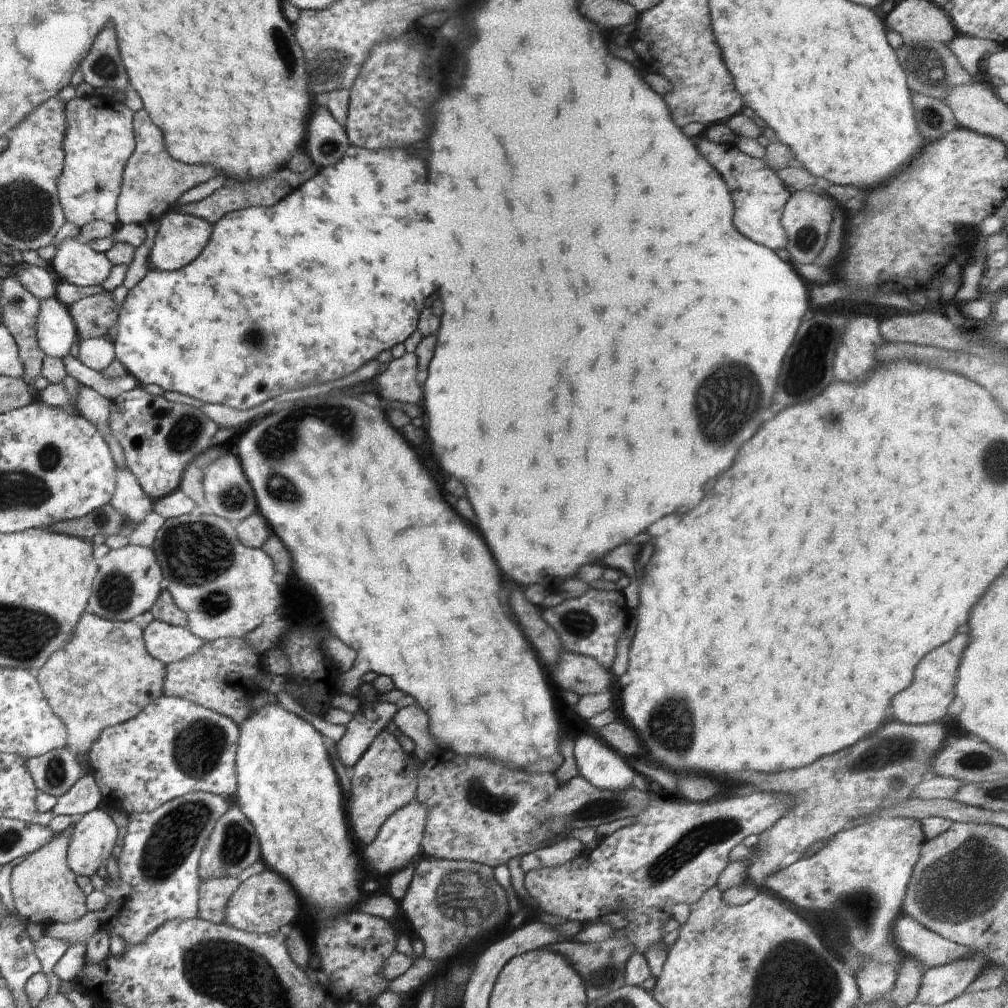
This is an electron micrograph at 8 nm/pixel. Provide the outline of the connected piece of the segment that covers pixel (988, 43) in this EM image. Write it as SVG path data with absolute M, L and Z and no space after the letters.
M957 34L948 45L962 68L965 68L971 76L978 72L980 62L984 58L988 58L991 54L1000 52L1004 48L999 42L962 34Z

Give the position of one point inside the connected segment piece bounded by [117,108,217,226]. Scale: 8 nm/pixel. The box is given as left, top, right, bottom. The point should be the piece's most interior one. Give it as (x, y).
(155, 180)

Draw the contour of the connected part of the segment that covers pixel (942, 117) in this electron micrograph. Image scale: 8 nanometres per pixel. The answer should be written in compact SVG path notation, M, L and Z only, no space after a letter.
M912 93L911 99L918 134L924 142L942 138L959 126L952 110L944 100L920 93Z

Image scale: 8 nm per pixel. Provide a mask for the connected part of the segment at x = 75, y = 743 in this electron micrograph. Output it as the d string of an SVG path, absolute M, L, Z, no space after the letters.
M85 612L81 616L82 624L78 622L78 636L74 636L74 644L62 647L50 660L44 664L37 674L38 682L50 704L53 712L61 717L69 733L66 748L77 756L84 774L90 772L88 766L88 752L92 744L97 742L105 728L113 727L140 714L146 706L163 695L165 679L165 664L155 659L144 646L142 628L138 620L111 621L96 616L94 613Z

